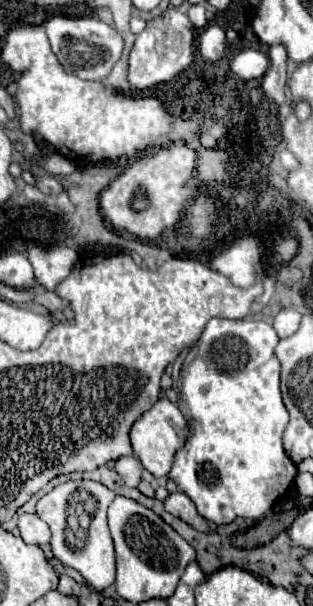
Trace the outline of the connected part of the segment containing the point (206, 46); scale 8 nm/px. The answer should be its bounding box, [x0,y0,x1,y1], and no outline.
[198,24,226,62]

